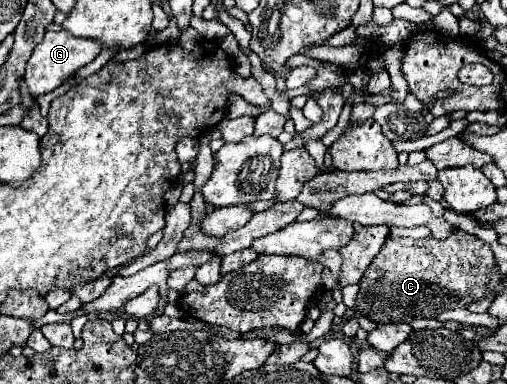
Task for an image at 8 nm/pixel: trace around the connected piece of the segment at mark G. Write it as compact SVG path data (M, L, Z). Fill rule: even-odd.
M66 30L46 32L44 40L34 48L28 64L26 64L26 86L32 96L46 94L62 84L64 78L78 72L82 66L90 64L102 50L102 44L96 40L74 38L74 34L66 34Z

